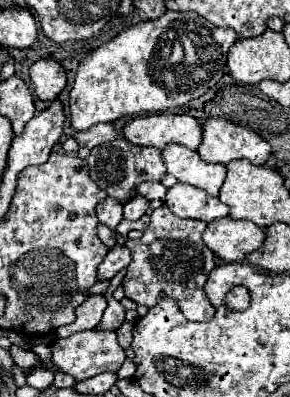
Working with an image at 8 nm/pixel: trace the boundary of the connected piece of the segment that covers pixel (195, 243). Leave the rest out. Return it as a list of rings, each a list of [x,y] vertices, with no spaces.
[[[167,206],[153,210],[151,224],[143,232],[143,236],[139,240],[129,238],[125,242],[133,256],[131,264],[127,266],[127,274],[121,282],[125,288],[125,296],[147,308],[153,308],[161,298],[173,298],[187,320],[211,320],[215,316],[215,306],[207,302],[203,284],[209,272],[215,268],[215,256],[201,238],[205,226],[207,224],[199,220],[177,218]]]

